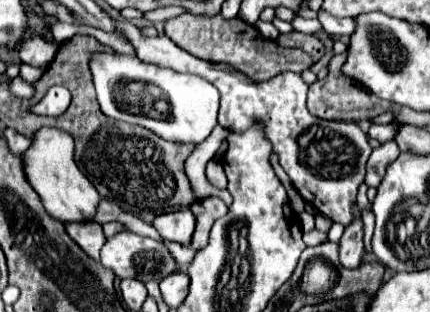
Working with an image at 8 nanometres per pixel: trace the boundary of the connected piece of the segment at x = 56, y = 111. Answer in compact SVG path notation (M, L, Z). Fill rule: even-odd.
M60 85L58 87L52 87L44 95L44 99L38 105L32 107L32 113L36 113L36 115L52 115L52 117L62 115L68 109L71 98L71 93L66 87L60 87Z

